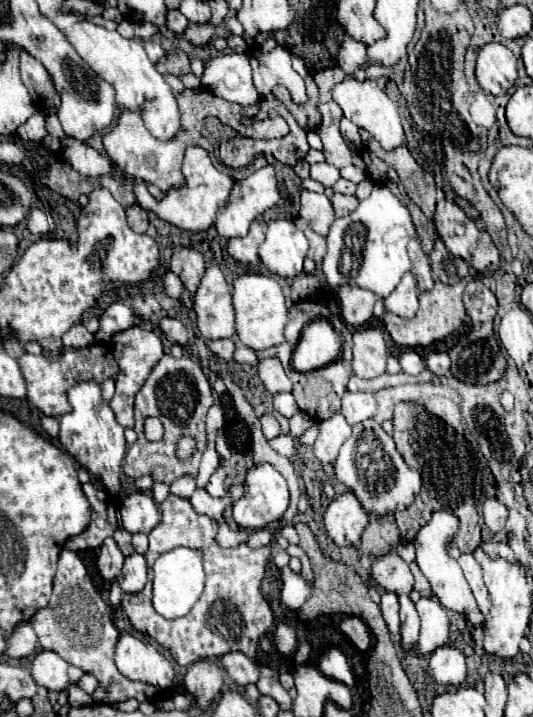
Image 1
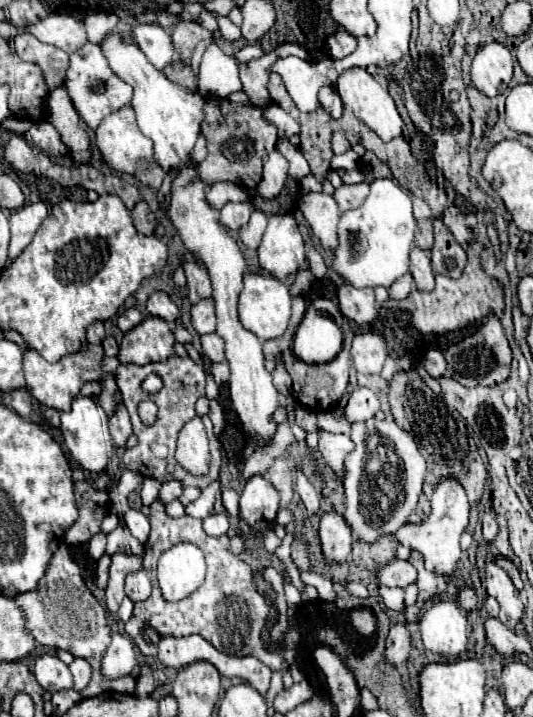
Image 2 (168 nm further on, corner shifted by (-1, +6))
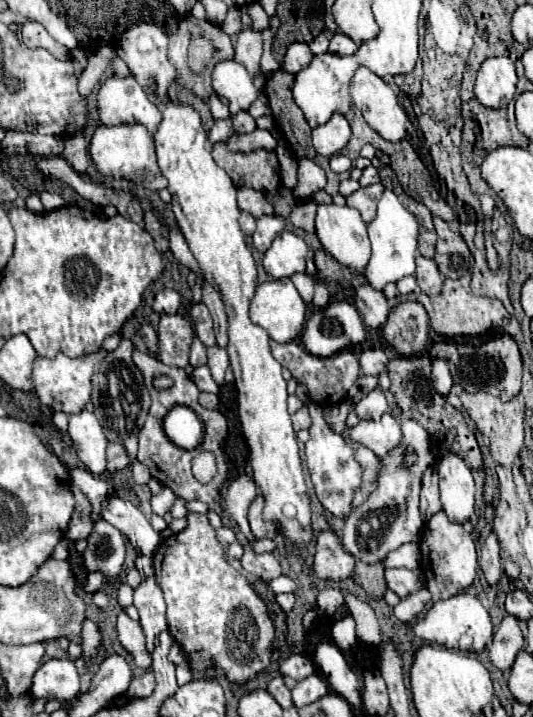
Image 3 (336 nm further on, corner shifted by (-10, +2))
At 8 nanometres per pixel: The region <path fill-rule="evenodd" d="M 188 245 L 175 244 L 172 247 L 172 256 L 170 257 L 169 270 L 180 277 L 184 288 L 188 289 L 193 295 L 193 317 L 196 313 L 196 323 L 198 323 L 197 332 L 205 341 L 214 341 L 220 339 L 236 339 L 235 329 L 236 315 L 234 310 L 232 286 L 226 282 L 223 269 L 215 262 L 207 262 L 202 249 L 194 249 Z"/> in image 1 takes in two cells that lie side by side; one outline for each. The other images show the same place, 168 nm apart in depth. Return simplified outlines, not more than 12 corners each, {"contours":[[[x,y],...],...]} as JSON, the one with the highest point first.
{"contours":[[[173,245],[169,270],[194,295],[206,269],[202,249]],[[207,262],[193,295],[205,341],[236,339],[232,286]]]}

